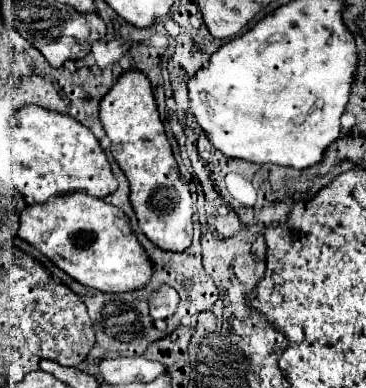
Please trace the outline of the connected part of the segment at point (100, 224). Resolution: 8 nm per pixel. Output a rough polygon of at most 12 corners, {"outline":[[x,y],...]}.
{"outline":[[81,192],[21,212],[19,236],[87,288],[151,262],[127,214]]}

